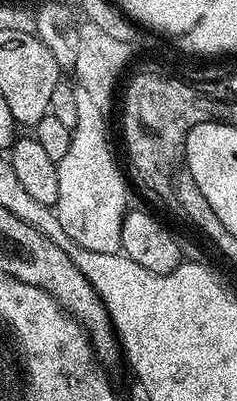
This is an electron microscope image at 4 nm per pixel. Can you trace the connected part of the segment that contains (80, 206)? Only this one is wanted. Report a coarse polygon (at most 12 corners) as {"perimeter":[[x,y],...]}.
{"perimeter":[[84,93],[56,164],[68,239],[118,253],[128,189],[105,96]]}

